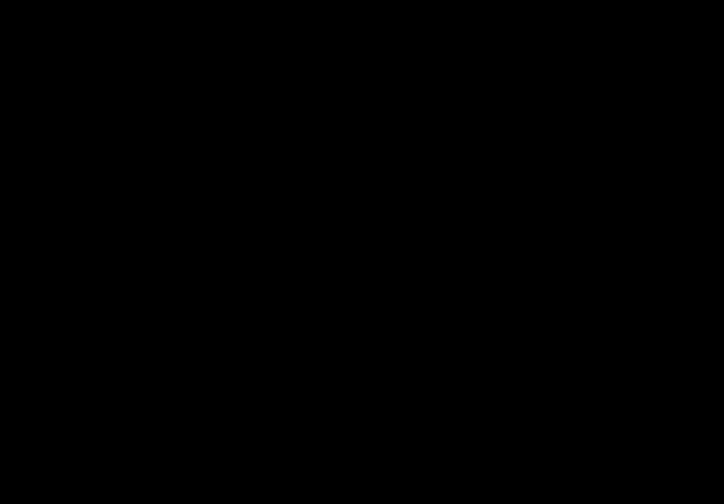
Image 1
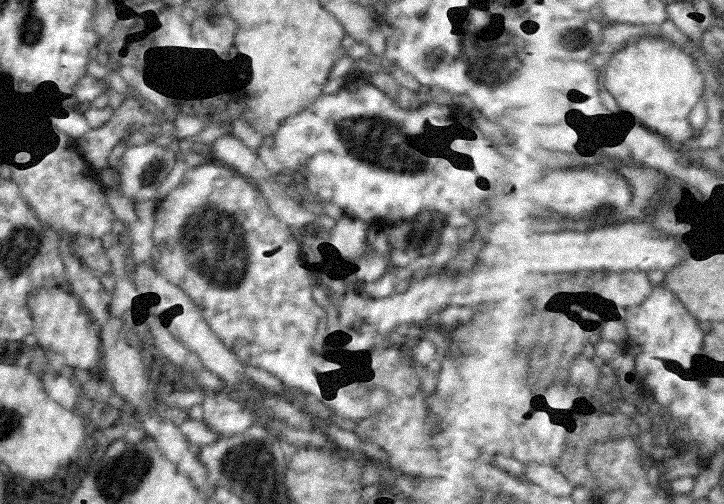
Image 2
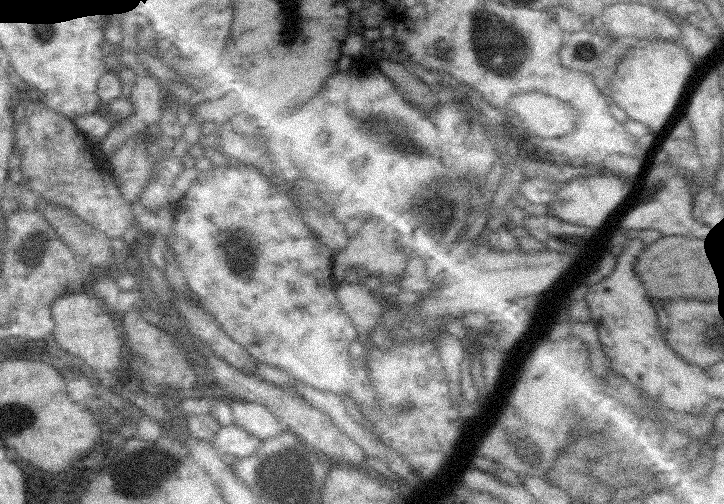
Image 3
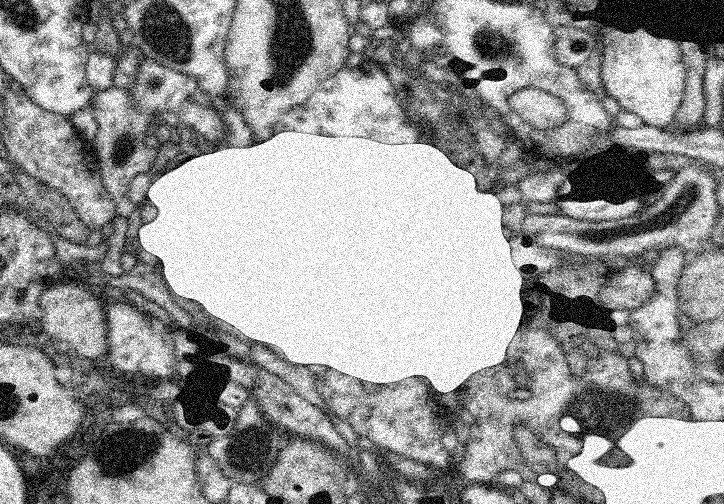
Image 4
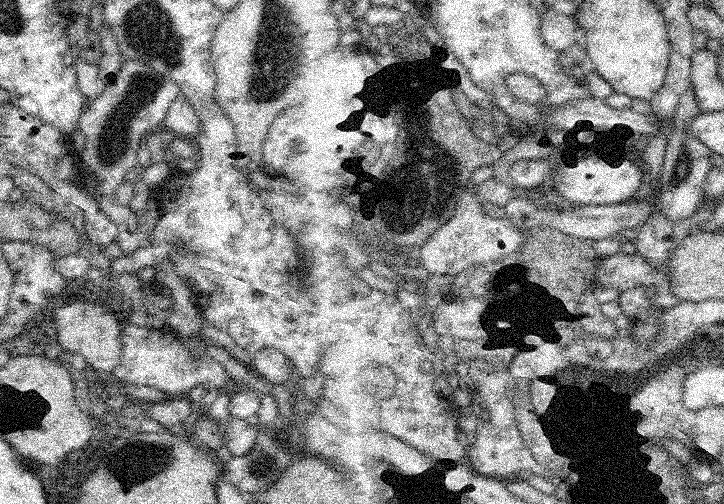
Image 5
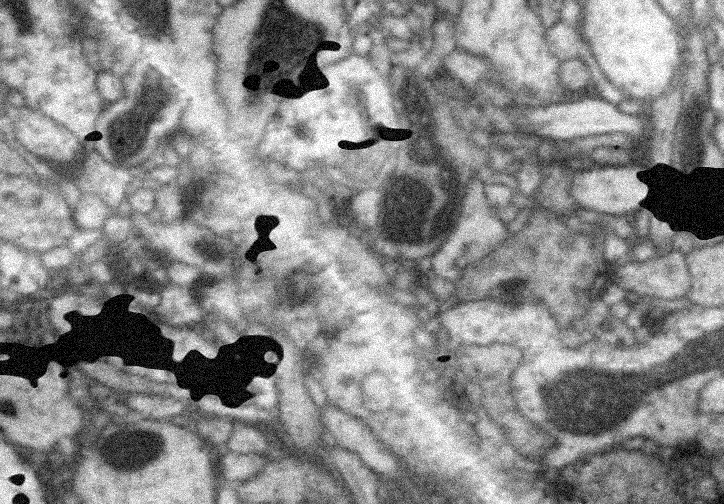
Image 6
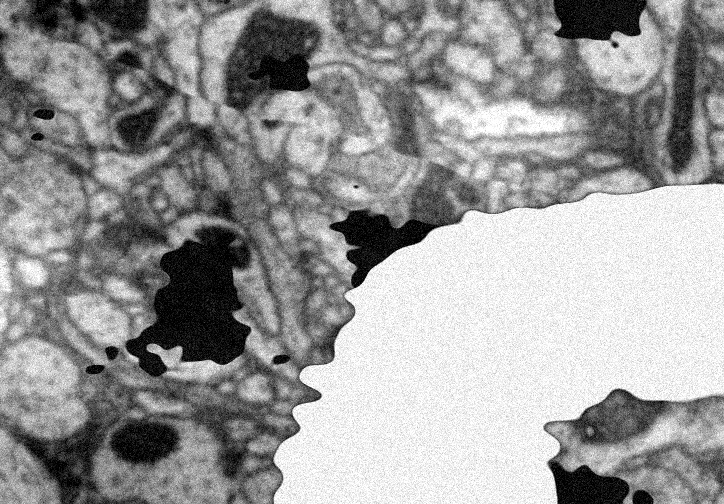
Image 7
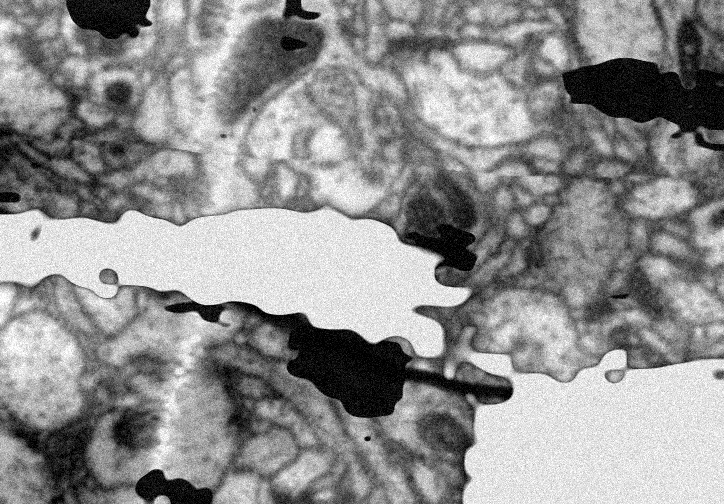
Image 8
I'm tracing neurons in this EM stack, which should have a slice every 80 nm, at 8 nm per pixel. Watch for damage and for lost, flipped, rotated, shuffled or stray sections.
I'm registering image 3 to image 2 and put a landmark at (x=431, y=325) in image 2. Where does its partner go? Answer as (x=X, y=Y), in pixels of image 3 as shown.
(x=459, y=333)

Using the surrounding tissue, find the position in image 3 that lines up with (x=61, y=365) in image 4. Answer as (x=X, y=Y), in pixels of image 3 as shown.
(x=76, y=377)

